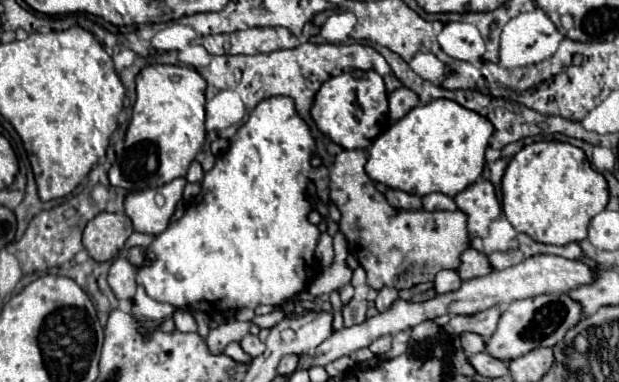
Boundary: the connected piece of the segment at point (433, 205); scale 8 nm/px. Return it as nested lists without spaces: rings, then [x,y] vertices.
[[[431,193],[423,197],[423,209],[425,211],[457,211],[457,205],[451,197],[441,193]]]

